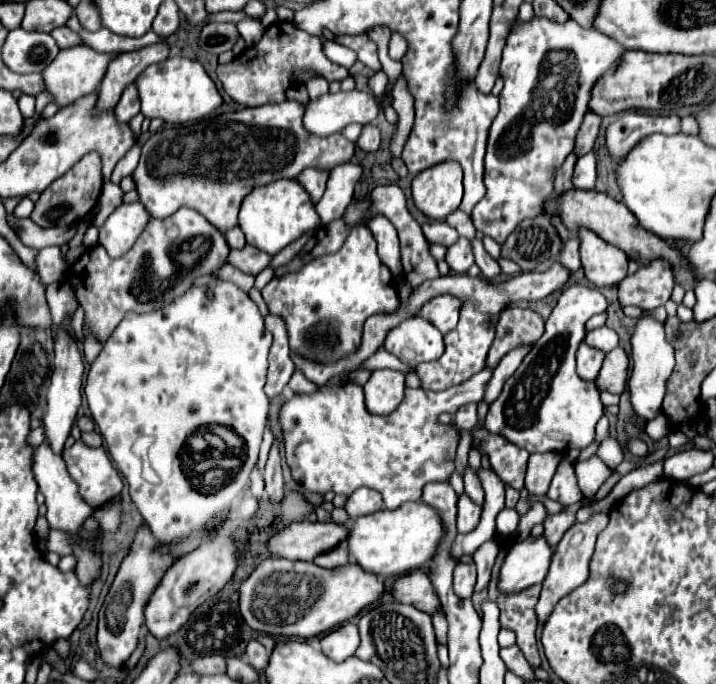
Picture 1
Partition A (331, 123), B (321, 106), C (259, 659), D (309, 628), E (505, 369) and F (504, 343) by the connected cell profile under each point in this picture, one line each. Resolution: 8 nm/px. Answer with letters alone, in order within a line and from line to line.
A B
C
D
E
F

